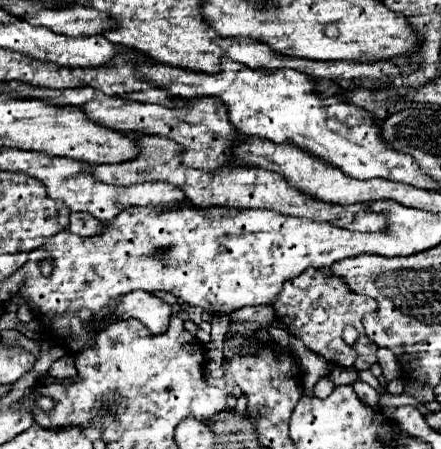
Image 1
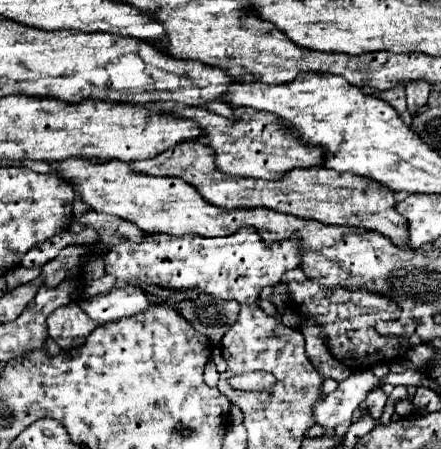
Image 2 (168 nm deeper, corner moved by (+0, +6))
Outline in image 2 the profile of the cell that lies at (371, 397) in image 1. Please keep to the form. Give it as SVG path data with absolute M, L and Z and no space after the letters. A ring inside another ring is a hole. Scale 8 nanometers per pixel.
M375 387L375 389L367 395L365 403L367 403L369 415L371 415L373 419L379 419L381 411L383 411L383 407L385 407L385 403L387 403L387 395L383 393L383 389L381 389L381 387Z

